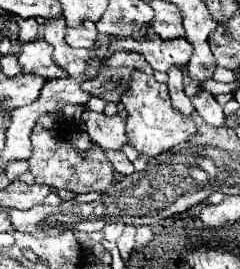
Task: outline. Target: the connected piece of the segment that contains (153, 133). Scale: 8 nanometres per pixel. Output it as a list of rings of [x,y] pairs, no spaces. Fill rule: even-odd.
[[[135,70],[131,76],[129,90],[121,96],[121,102],[125,110],[129,112],[127,118],[127,136],[129,146],[133,146],[139,154],[145,154],[149,158],[159,156],[173,146],[185,142],[193,134],[197,134],[193,118],[183,118],[183,114],[175,114],[175,108],[171,106],[171,98],[167,92],[167,84],[159,84],[153,76]]]

